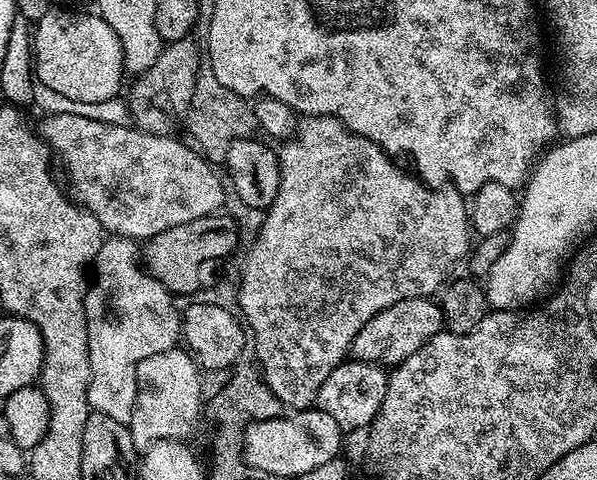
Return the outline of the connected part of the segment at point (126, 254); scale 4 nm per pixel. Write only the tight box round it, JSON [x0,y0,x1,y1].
[84,236,182,426]

